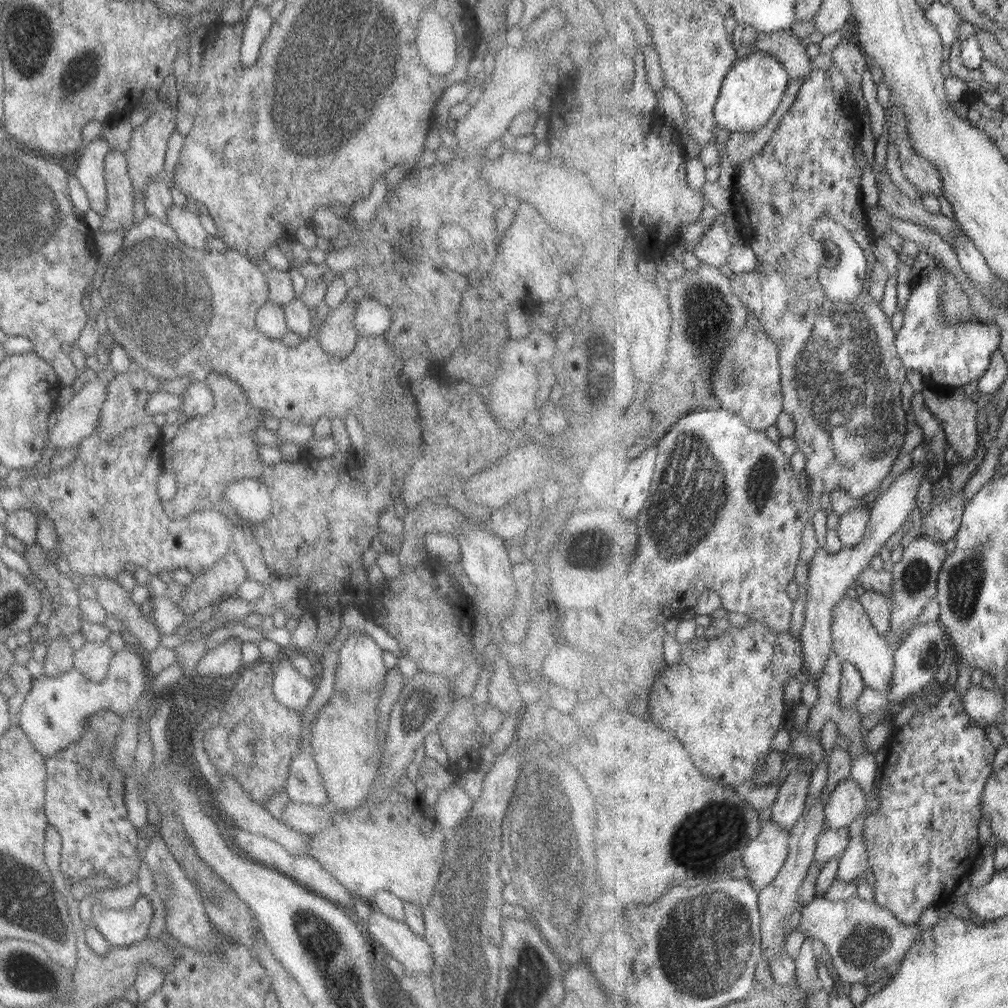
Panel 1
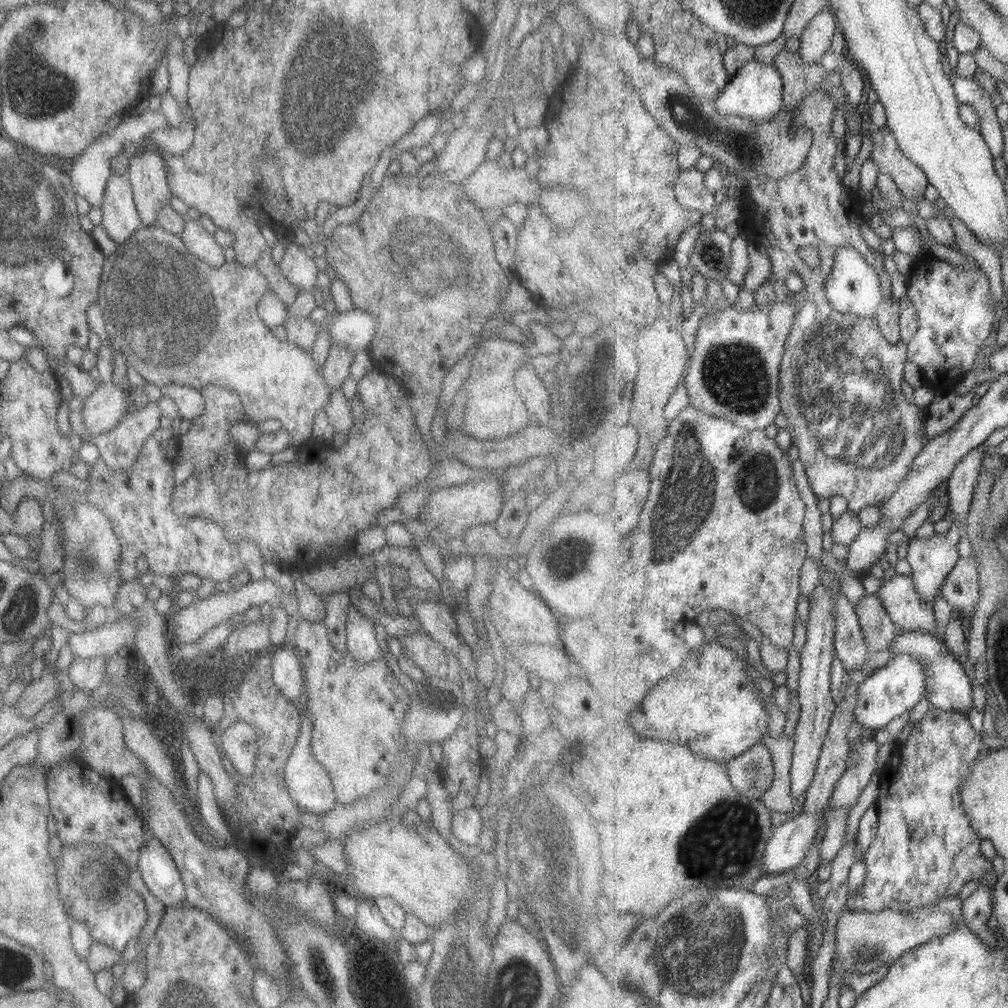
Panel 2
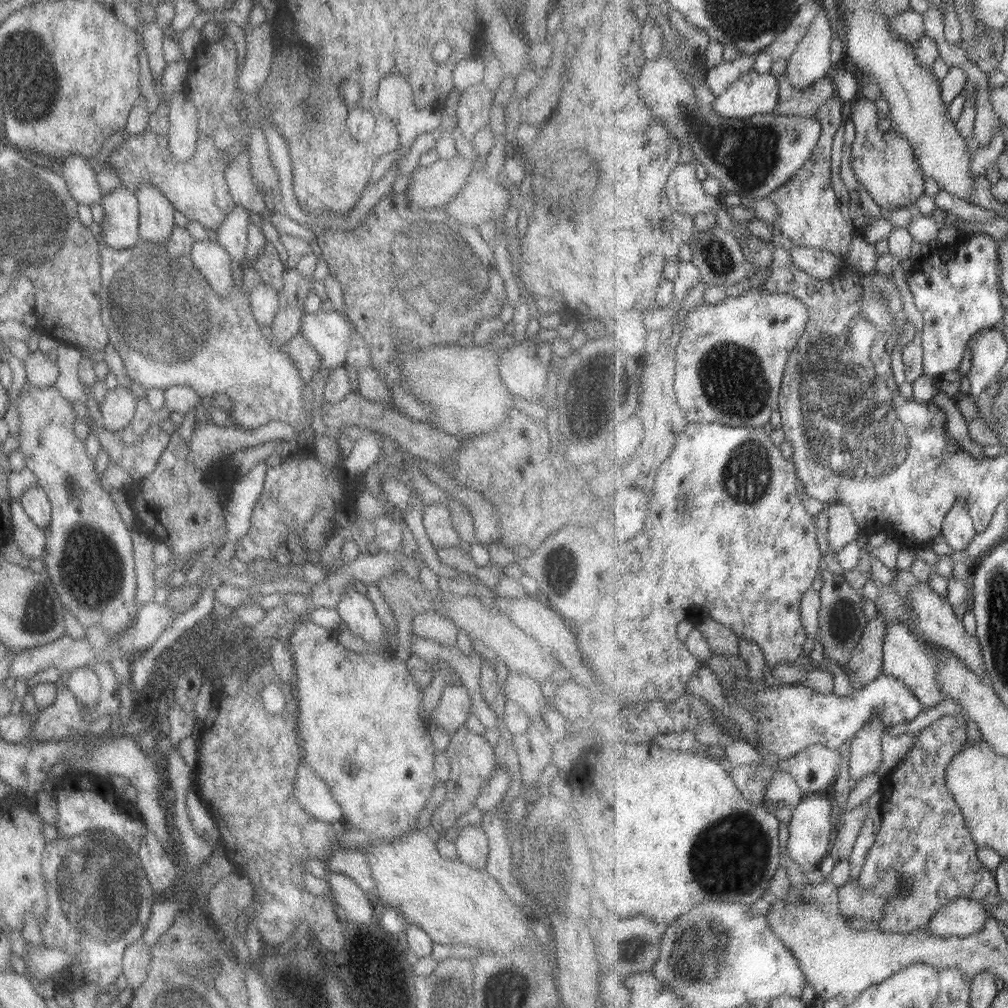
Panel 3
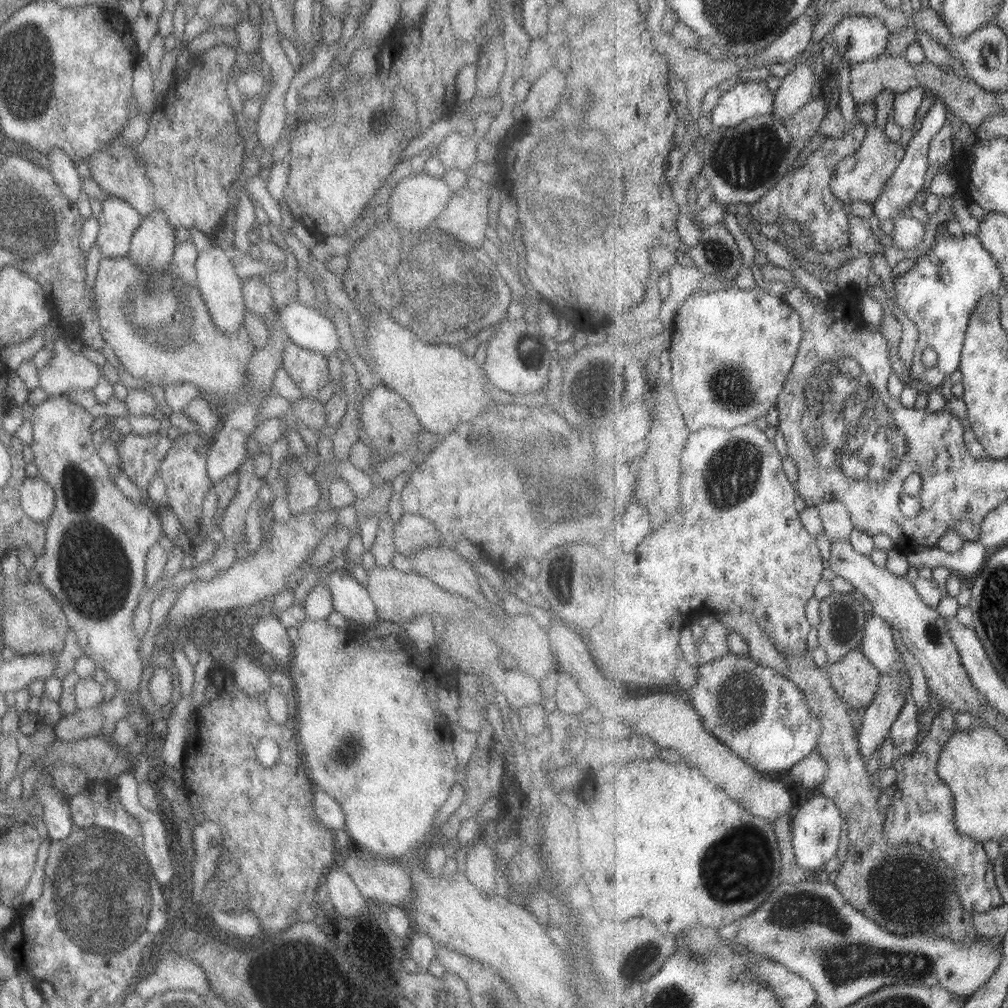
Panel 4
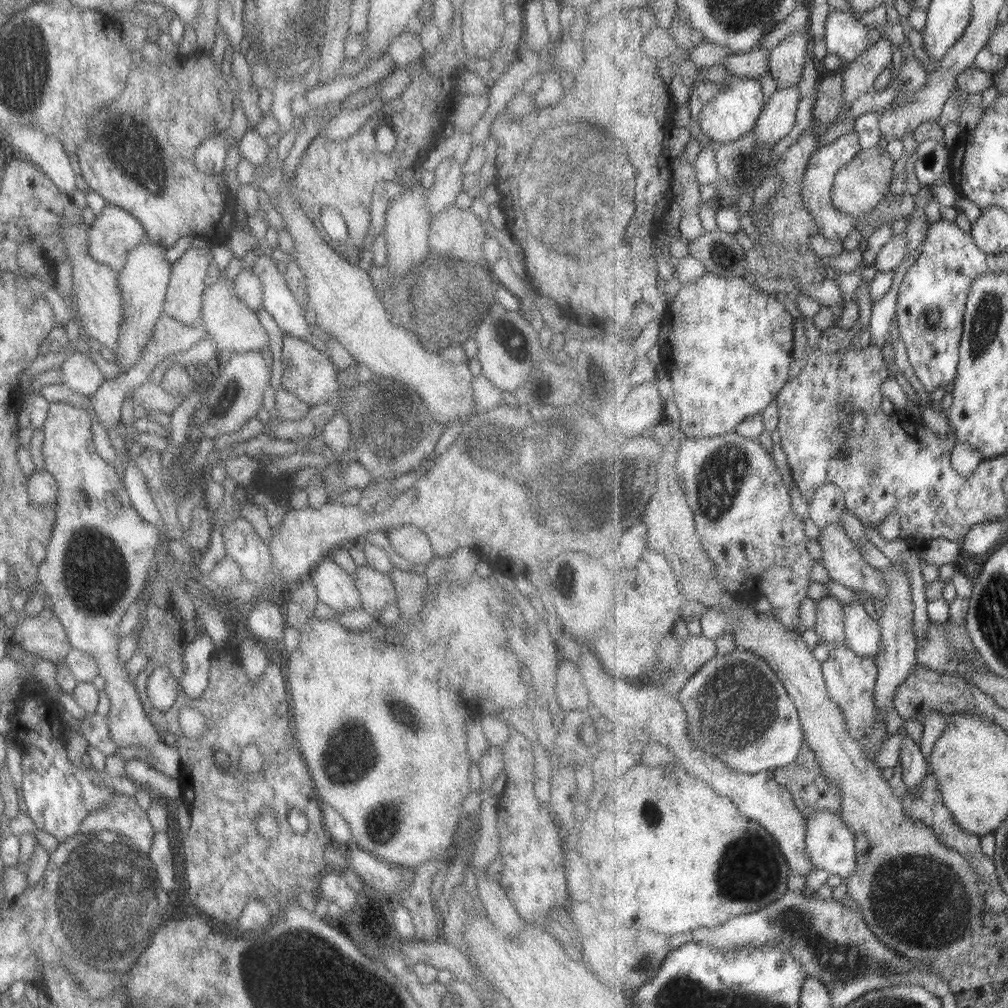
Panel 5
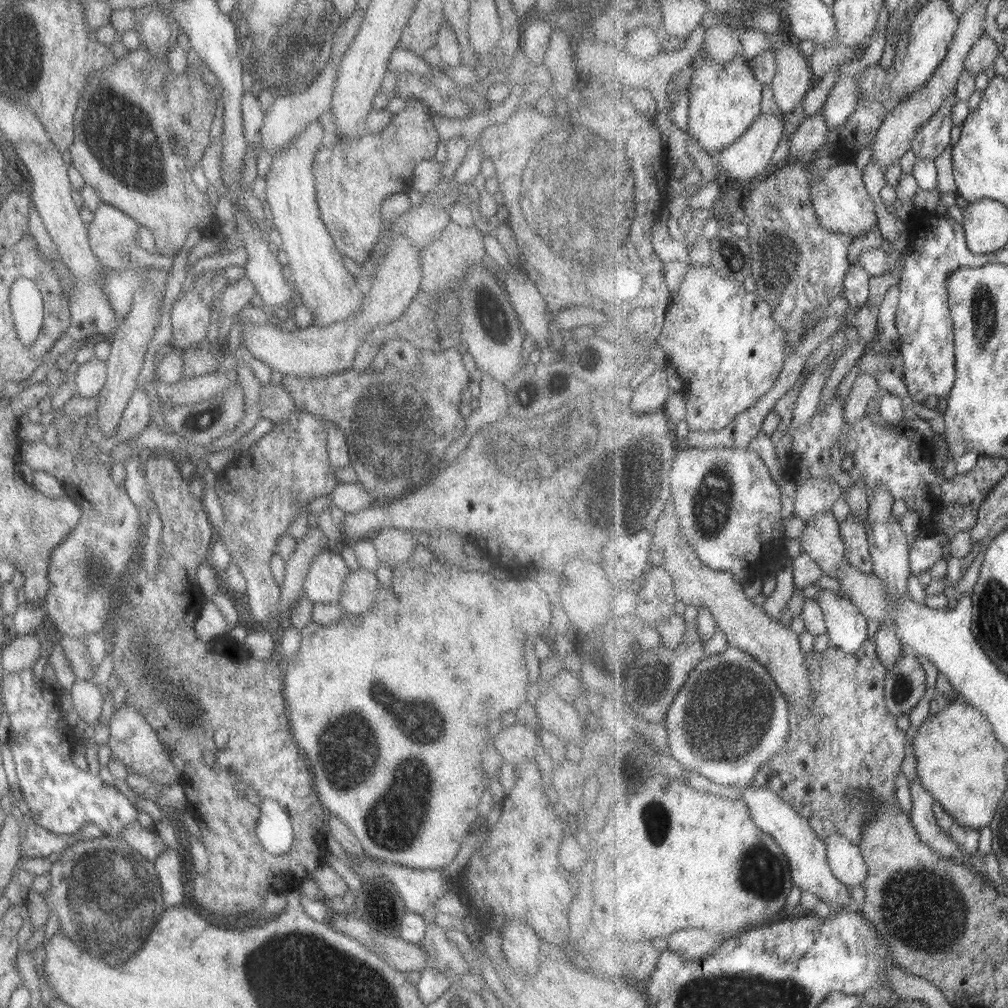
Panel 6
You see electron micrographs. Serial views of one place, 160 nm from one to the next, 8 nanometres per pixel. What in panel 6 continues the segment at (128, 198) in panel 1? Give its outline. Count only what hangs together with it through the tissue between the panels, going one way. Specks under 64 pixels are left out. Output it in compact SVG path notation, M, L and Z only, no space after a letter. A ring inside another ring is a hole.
M100 202L95 212L93 212L93 220L86 224L86 228L87 243L91 253L97 259L97 263L107 271L128 268L140 269L143 267L168 271L171 267L172 262L170 259L166 259L163 255L151 255L140 248L139 242L137 242L138 224L109 204Z

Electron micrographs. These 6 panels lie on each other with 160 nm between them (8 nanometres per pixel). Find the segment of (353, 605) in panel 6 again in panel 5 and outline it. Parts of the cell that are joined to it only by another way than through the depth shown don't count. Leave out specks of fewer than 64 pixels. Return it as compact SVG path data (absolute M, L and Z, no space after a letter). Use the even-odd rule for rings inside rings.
M355 566L353 584L357 589L360 608L369 616L379 618L379 612L396 602L396 594L388 574L367 566Z

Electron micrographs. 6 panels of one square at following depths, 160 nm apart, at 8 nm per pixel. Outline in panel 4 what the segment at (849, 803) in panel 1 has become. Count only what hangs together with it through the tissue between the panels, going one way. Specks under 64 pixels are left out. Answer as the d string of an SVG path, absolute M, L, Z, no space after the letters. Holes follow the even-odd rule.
M882 674L880 690L873 703L866 708L861 720L861 729L857 732L860 751L865 760L877 750L881 742L891 735L893 724L907 705L910 695L909 682L895 674Z

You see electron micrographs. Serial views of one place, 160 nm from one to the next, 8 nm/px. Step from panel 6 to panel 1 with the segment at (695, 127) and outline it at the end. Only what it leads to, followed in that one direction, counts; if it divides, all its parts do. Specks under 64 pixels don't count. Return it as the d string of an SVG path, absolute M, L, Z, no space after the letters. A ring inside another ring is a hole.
M757 50L751 55L738 58L723 83L714 108L718 127L729 132L753 132L767 126L775 110L781 106L790 81L788 69L768 52Z

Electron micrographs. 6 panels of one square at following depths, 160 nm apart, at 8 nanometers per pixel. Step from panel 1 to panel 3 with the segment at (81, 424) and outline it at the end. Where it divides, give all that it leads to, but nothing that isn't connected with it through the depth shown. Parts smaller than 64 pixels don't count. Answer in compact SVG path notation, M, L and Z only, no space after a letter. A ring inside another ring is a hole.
M117 385L114 389L107 389L98 407L103 429L112 432L127 427L133 418L136 399L128 388Z

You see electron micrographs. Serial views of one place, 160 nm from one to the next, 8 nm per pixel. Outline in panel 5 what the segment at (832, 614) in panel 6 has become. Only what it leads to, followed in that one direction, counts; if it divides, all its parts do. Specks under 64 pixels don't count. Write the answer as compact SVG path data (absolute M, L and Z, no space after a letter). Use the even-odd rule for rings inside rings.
M862 599L845 603L843 612L848 646L857 656L875 659L881 652L882 632L878 619L867 614Z

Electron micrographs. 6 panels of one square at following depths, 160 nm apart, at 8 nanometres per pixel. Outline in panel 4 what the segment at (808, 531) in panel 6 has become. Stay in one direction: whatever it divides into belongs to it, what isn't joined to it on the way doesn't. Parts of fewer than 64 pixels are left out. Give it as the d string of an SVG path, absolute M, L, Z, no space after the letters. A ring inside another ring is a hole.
M833 541L829 561L837 576L848 581L871 602L873 614L888 621L900 632L903 643L921 664L930 692L936 694L945 709L971 714L980 721L980 726L993 729L983 721L985 710L993 706L985 702L982 694L973 685L969 672L964 668L957 645L950 635L948 620L936 609L925 604L922 596L906 577L894 575L889 569L878 567L871 557L861 554L851 541Z

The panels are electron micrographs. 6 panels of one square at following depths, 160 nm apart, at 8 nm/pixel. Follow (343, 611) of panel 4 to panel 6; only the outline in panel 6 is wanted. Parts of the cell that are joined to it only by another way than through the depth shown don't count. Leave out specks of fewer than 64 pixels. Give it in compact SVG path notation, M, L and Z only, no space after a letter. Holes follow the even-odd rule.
M327 548L316 553L303 579L302 596L312 604L335 603L347 569L342 554L334 554Z

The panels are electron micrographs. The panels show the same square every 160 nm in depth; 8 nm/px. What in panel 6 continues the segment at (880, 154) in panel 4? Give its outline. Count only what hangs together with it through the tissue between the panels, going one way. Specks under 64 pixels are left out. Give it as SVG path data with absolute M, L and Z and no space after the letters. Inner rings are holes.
M855 162L833 166L821 178L817 178L811 170L810 172L811 199L813 199L813 207L819 217L821 227L831 232L849 234L853 238L875 230L878 226L875 204L869 198L862 171Z

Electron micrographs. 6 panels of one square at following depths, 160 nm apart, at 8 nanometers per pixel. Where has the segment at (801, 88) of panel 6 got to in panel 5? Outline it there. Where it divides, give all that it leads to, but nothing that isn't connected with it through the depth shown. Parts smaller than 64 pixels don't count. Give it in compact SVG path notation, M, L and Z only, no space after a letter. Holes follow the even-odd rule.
M807 28L803 32L788 36L777 48L769 52L769 73L776 79L777 90L789 88L801 82L811 39L812 36Z

